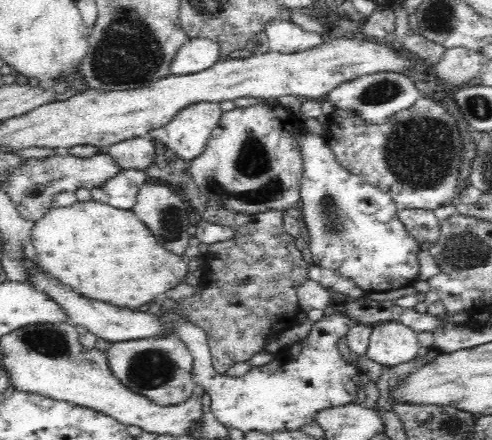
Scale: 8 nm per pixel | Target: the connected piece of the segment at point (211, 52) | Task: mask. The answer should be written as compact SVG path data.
M188 38L171 63L171 73L178 76L199 73L213 67L220 60L219 57L219 42L211 38Z

